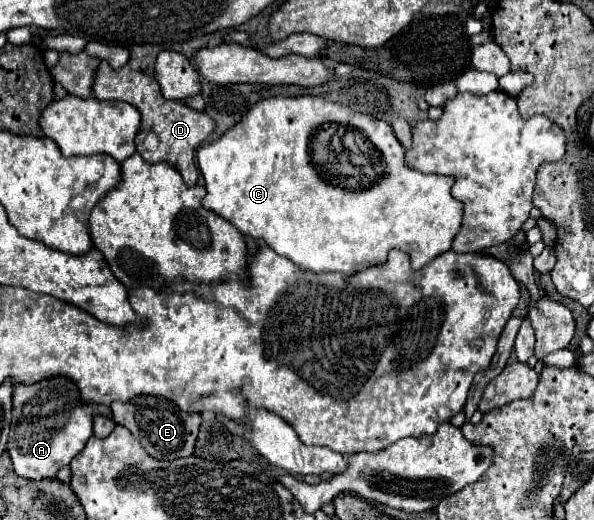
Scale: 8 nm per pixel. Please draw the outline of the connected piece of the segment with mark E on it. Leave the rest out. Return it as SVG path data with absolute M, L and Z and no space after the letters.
M138 395L132 401L114 401L110 405L112 417L118 425L130 429L130 433L140 441L148 455L156 459L178 459L188 457L194 451L194 441L198 437L198 427L202 423L202 415L186 413L176 403L158 397L158 395Z

